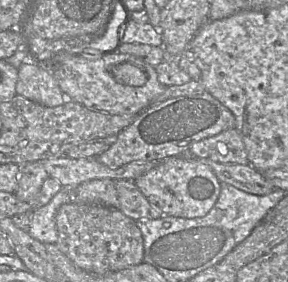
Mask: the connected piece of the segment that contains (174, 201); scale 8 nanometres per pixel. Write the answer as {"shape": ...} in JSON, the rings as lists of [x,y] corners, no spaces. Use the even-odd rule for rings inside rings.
{"shape":[[[188,156],[165,158],[150,171],[136,178],[134,183],[164,216],[188,219],[207,215],[215,205],[221,190],[221,182],[210,167]]]}

